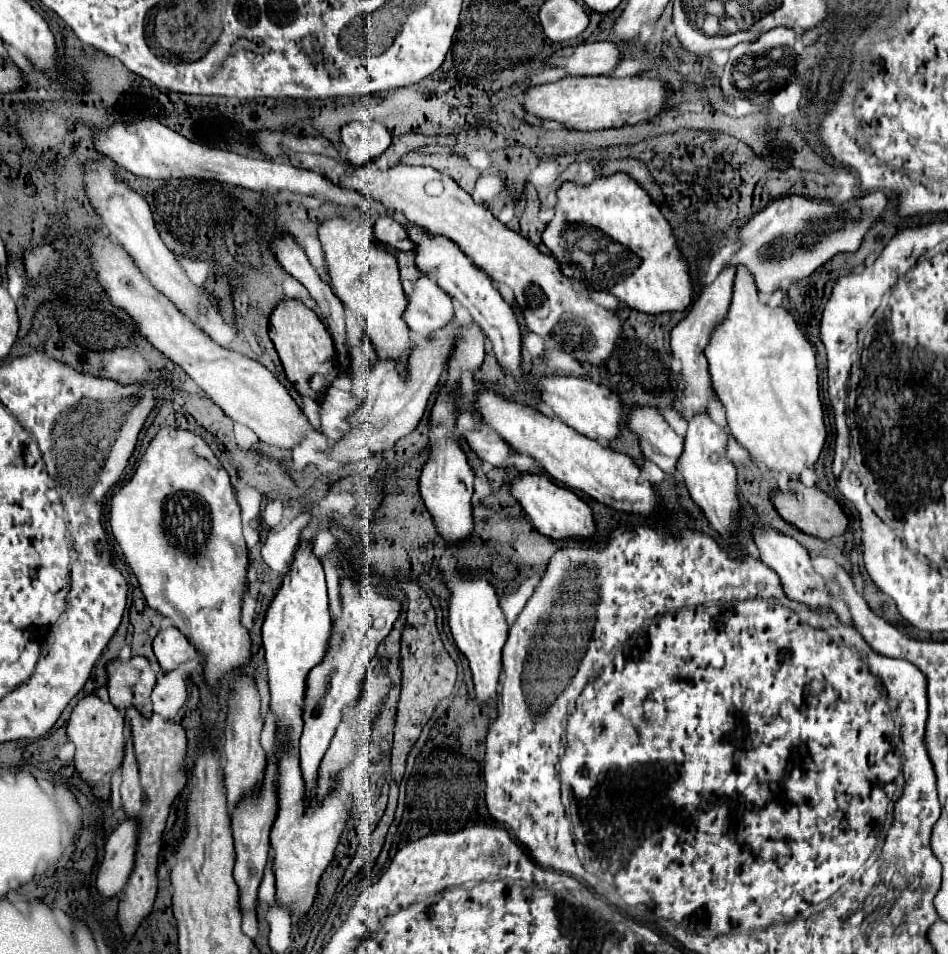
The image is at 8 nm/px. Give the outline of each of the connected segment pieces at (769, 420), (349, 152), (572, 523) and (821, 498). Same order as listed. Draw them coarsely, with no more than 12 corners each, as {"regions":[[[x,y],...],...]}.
{"regions":[[[736,272],[706,346],[732,436],[800,478],[828,436],[816,352]],[[380,122],[342,128],[348,162],[364,166],[388,150]],[[544,474],[514,478],[512,494],[554,542],[598,532],[592,508]],[[790,480],[794,496],[772,492],[786,522],[820,540],[850,520],[820,488]]]}

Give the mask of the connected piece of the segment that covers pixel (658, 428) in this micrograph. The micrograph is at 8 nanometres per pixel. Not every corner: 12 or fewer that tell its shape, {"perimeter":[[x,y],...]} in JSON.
{"perimeter":[[634,408],[628,428],[640,436],[642,452],[670,476],[684,438],[656,408]]}

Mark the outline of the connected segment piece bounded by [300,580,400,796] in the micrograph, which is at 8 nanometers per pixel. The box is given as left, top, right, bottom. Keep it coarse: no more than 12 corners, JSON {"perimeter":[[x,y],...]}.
{"perimeter":[[340,582],[324,662],[308,674],[300,768],[312,796],[342,708],[400,604]]}

